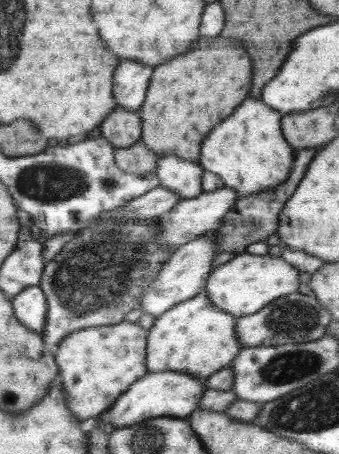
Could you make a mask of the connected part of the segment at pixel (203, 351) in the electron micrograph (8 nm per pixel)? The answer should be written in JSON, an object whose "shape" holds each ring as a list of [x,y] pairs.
{"shape":[[[205,292],[195,295],[189,300],[175,304],[167,312],[163,312],[148,330],[147,336],[147,372],[179,371],[191,373],[195,377],[207,379],[214,372],[229,367],[235,356],[241,352],[242,346],[237,339],[237,318],[215,307]]]}

